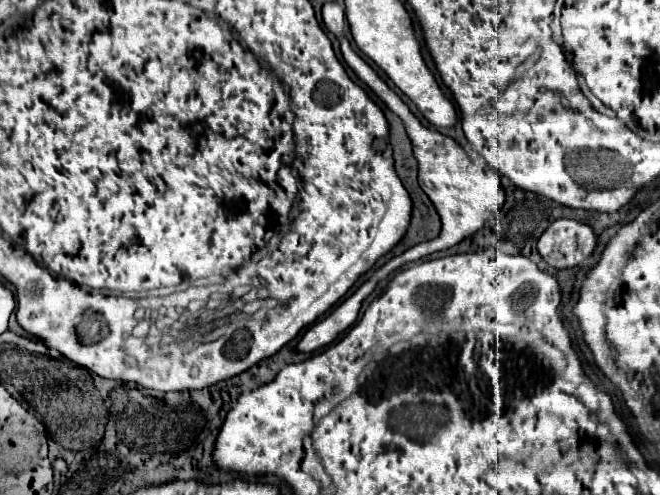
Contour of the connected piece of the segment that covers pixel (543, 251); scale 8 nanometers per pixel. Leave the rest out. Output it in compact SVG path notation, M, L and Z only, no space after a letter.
M555 220L539 238L537 250L553 268L571 268L583 262L595 248L591 226L577 220Z

